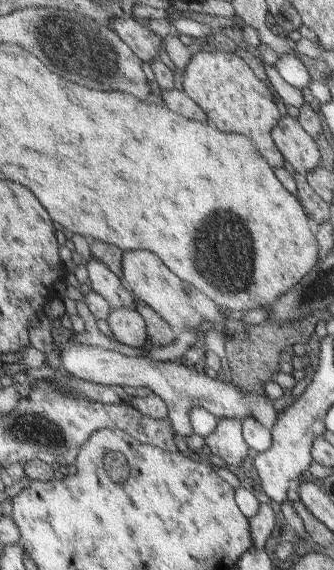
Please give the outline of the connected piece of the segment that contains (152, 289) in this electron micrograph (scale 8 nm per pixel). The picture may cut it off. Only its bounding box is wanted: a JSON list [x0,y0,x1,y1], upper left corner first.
[120,250,222,332]

